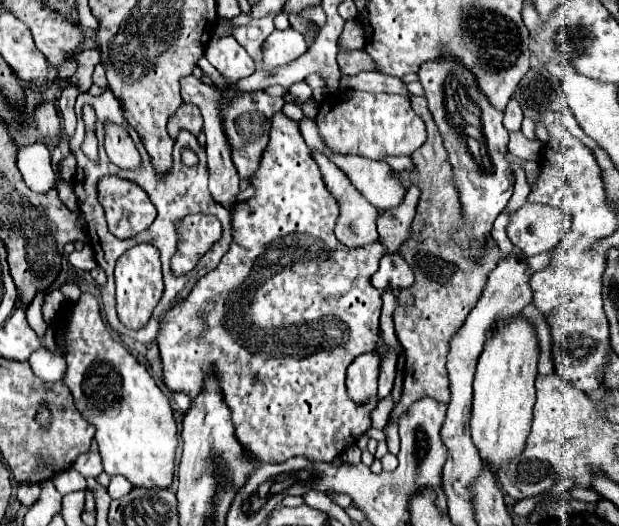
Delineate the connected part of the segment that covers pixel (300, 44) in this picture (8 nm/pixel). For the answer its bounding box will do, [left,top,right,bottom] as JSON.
[262,29,304,69]

